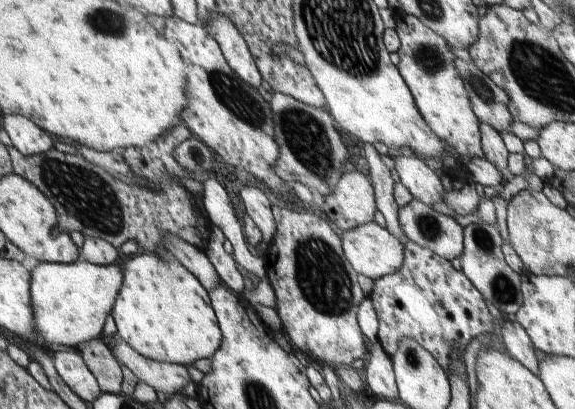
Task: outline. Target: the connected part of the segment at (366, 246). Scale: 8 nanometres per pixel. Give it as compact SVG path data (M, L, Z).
M375 221L357 226L351 231L343 232L341 238L345 257L357 273L362 273L373 280L378 280L383 276L397 273L402 268L405 260L405 244L390 230L383 229Z

